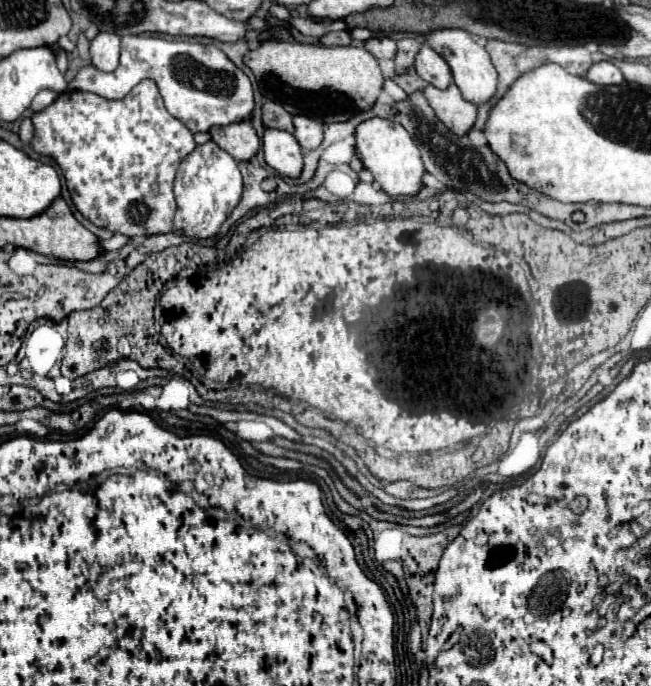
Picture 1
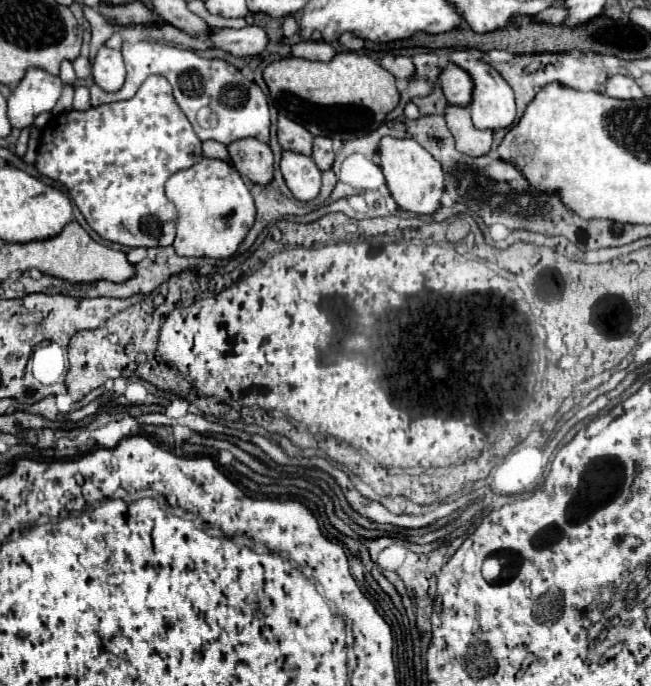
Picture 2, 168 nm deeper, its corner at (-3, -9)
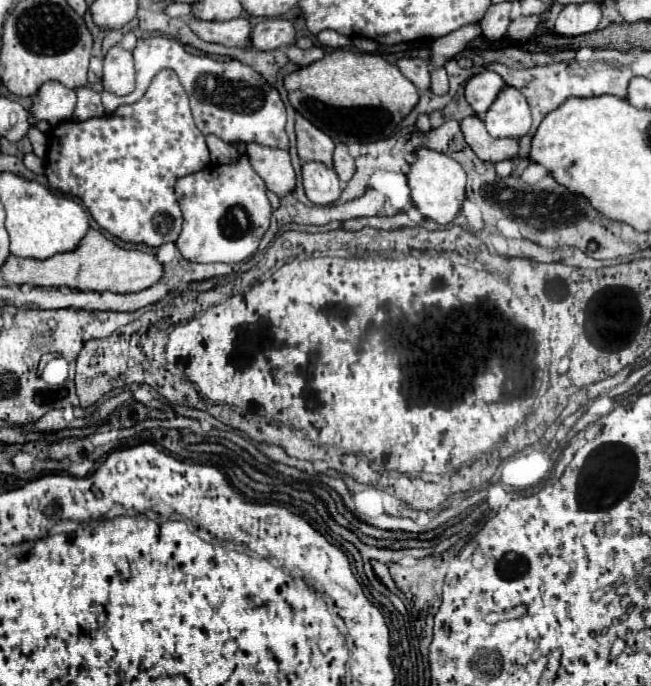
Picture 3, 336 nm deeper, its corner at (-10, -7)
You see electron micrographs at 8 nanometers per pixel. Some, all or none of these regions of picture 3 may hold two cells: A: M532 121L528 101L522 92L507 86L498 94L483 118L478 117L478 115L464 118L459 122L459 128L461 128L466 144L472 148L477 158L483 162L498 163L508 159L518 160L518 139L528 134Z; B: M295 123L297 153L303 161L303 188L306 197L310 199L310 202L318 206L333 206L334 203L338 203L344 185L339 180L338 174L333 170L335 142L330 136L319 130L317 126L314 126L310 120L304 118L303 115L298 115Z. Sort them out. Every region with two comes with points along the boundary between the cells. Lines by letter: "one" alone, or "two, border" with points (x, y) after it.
A: two, border (482, 118), (485, 129), (494, 137), (512, 137), (517, 140)
B: two, border (303, 163), (306, 161), (320, 161), (332, 168)

